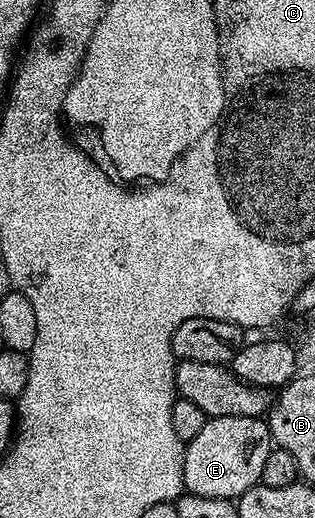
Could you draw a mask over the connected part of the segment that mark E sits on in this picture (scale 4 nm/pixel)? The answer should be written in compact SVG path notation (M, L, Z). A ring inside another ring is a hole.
M249 416L208 418L205 428L201 428L200 434L193 436L193 440L186 443L183 452L184 491L197 496L238 500L245 492L260 485L261 468L265 468L265 456L269 456L271 449L273 449L271 430L263 418L250 418Z

